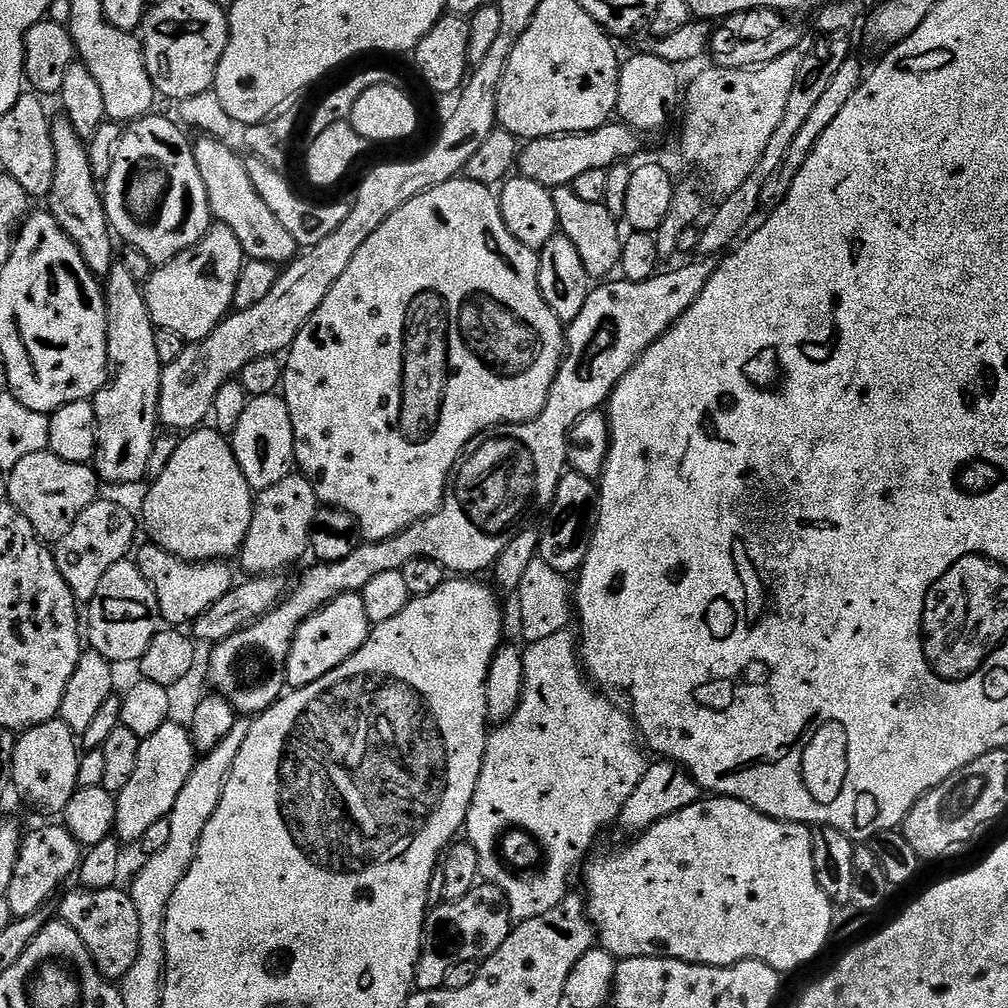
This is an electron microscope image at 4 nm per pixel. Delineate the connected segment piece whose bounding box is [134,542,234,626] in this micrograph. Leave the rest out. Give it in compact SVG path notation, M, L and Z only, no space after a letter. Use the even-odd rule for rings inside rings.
M144 542L144 545L139 548L140 545L135 549L134 562L142 572L142 578L146 578L146 582L154 590L160 619L165 625L184 626L180 624L188 623L191 625L234 586L232 572L227 568L229 566L227 563L183 560L151 542Z

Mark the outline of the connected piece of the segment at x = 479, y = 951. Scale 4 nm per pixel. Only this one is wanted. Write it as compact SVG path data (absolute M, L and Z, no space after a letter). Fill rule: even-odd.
M491 882L481 883L473 892L466 894L458 902L442 903L431 909L424 918L424 937L420 947L420 960L416 964L415 987L422 992L435 992L438 988L444 987L444 979L454 966L459 964L476 964L488 960L506 942L506 938L512 933L514 921L512 913L508 910L508 901L504 899L504 893L497 885Z

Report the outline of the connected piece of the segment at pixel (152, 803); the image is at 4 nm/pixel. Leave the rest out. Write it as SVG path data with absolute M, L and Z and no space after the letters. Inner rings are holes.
M166 723L154 734L143 737L138 750L138 766L130 777L130 782L116 796L115 835L125 845L135 845L146 834L154 822L165 819L174 810L174 802L182 791L182 786L194 770L198 753L192 745L187 727Z

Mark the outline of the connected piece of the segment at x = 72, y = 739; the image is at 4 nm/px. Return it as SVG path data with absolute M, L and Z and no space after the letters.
M59 718L47 720L34 728L27 729L16 740L15 749L12 752L12 788L17 794L38 813L48 816L44 818L56 818L63 815L70 798L78 789L78 766L80 765L80 748L76 734L66 726L64 720Z

